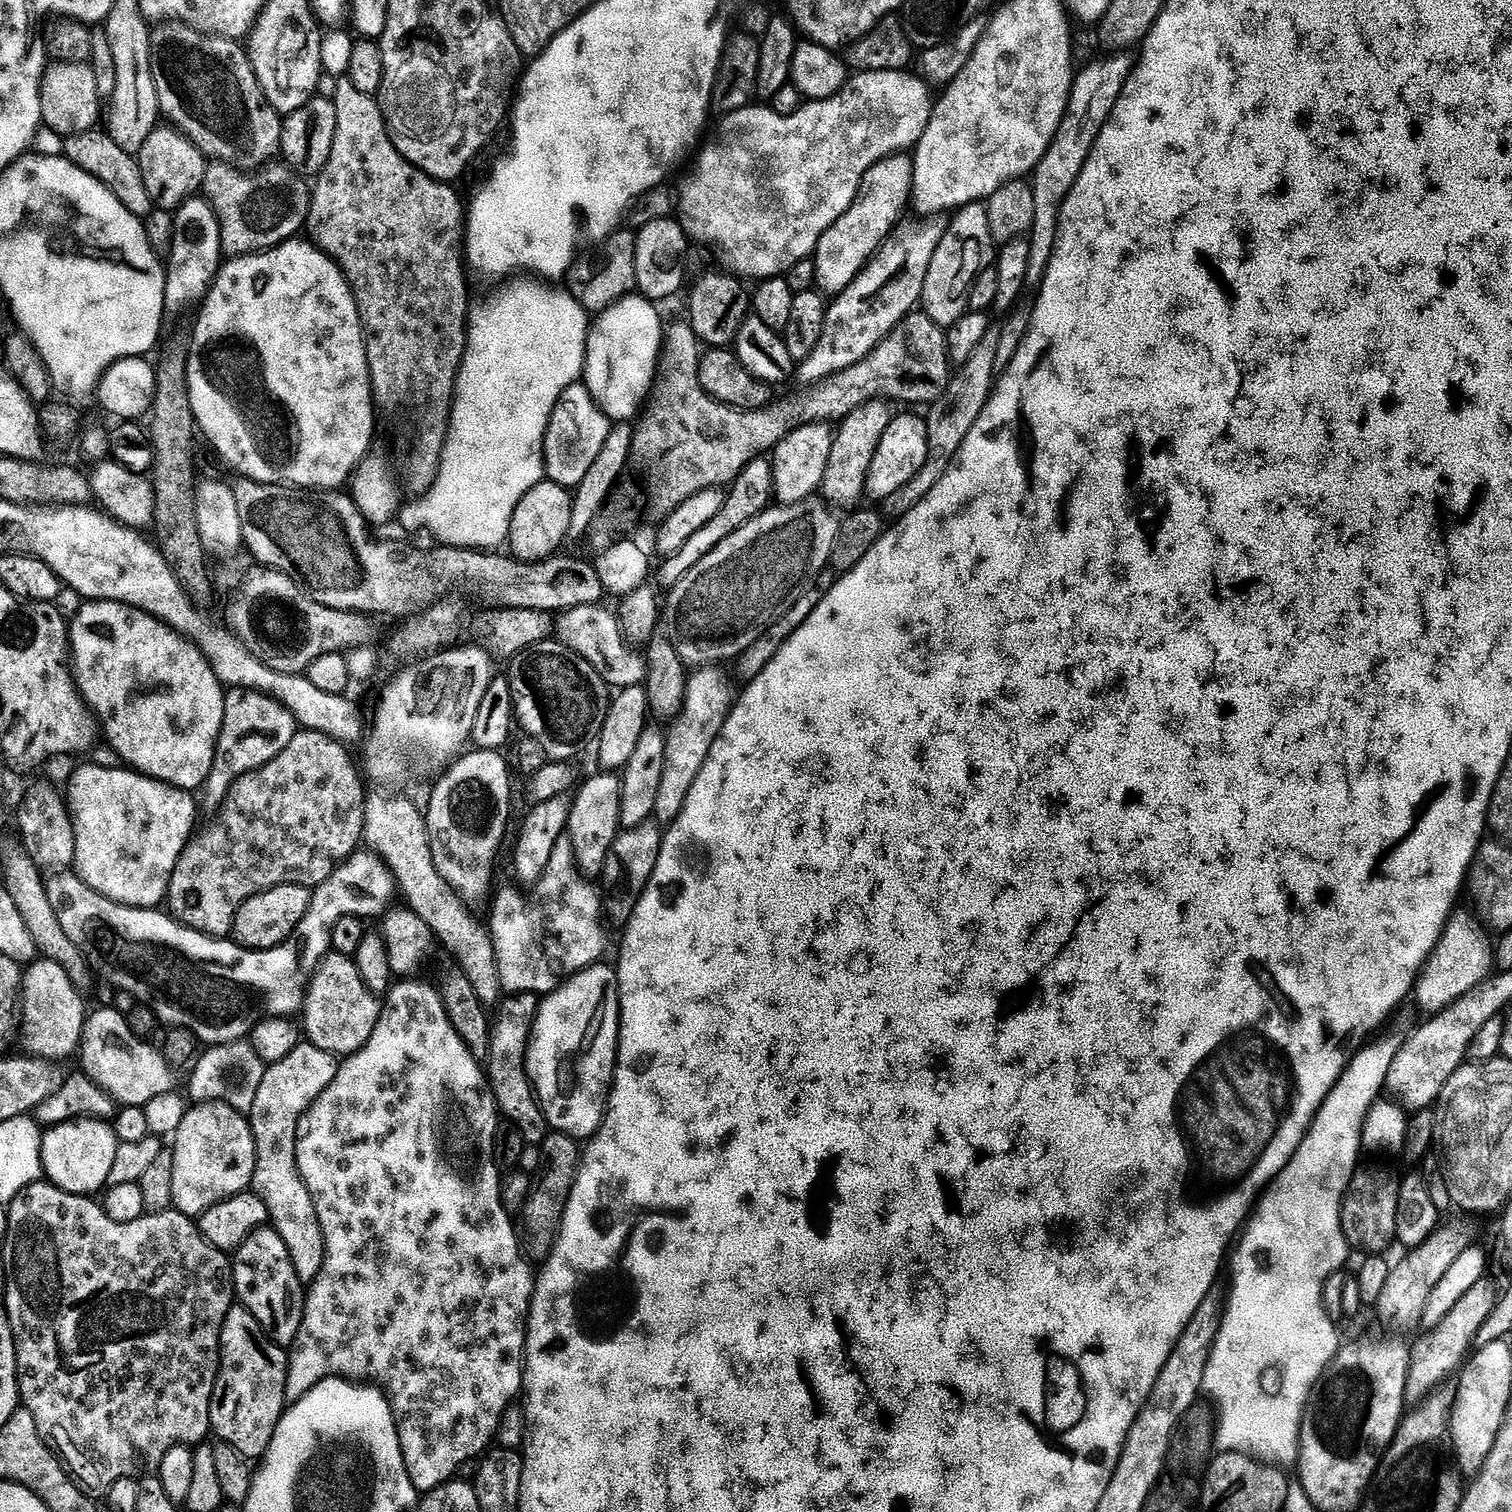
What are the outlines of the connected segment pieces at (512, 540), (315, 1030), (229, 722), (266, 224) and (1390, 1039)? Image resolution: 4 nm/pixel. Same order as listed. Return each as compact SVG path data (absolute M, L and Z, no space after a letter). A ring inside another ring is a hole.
M543 479L538 486L534 486L518 502L514 510L514 518L510 518L510 530L508 531L507 547L515 559L523 560L526 564L538 564L542 560L551 560L553 556L561 551L560 548L568 540L568 531L570 530L570 518L573 502L573 493L569 489L558 486L553 480Z
M329 951L308 983L302 1011L302 1032L307 1043L326 1050L337 1058L347 1058L366 1046L380 1021L382 1000L365 986L355 959Z
M229 687L224 697L222 730L216 743L214 766L208 775L206 793L213 802L224 799L234 781L247 772L266 766L296 737L298 731L294 714L284 704L267 692L254 689Z
M209 163L205 170L205 180L202 187L202 196L211 205L217 222L220 223L221 250L228 258L237 256L255 256L257 252L266 252L269 248L275 248L277 244L284 244L293 239L296 232L305 227L308 222L308 211L312 205L312 193L310 184L305 177L297 176L287 166L268 166L257 171L254 178L251 175L237 172L225 164ZM260 184L276 184L276 192L263 192Z
M1396 1032L1393 1036L1388 1036L1385 1040L1380 1040L1377 1044L1369 1043L1367 1046L1360 1049L1355 1056L1352 1057L1352 1063L1348 1065L1343 1075L1340 1076L1340 1080L1336 1083L1335 1087L1332 1088L1332 1093L1324 1099L1324 1105L1318 1110L1318 1114L1312 1119L1312 1124L1308 1128L1308 1132L1304 1135L1304 1141L1298 1146L1298 1150L1294 1154L1294 1158L1290 1158L1288 1165L1282 1169L1276 1176L1275 1180L1264 1189L1262 1195L1259 1197L1258 1203L1255 1205L1254 1211L1251 1213L1250 1219L1247 1221L1246 1227L1243 1229L1242 1235L1239 1237L1238 1243L1235 1245L1234 1251L1230 1256L1230 1264L1232 1260L1232 1293L1229 1291L1226 1296L1226 1307L1223 1309L1223 1316L1220 1320L1220 1329L1217 1332L1216 1341L1213 1344L1212 1353L1208 1358L1208 1365L1206 1366L1206 1374L1204 1375L1204 1386L1203 1391L1205 1393L1209 1392L1213 1396L1211 1399L1214 1401L1215 1407L1218 1409L1218 1423L1216 1425L1216 1448L1220 1452L1241 1452L1247 1456L1252 1456L1256 1460L1260 1461L1262 1464L1267 1464L1269 1466L1285 1466L1284 1464L1295 1465L1300 1458L1300 1427L1302 1426L1302 1418L1304 1417L1304 1407L1306 1402L1310 1398L1312 1393L1312 1387L1319 1382L1320 1377L1328 1371L1328 1363L1336 1357L1337 1352L1340 1351L1342 1347L1342 1339L1336 1333L1336 1328L1338 1328L1337 1321L1331 1320L1326 1314L1324 1309L1324 1284L1329 1280L1330 1277L1337 1275L1341 1271L1340 1267L1348 1260L1348 1248L1350 1249L1350 1241L1347 1236L1344 1235L1344 1222L1342 1219L1342 1209L1344 1207L1344 1197L1348 1194L1348 1188L1352 1185L1352 1177L1356 1175L1358 1171L1358 1165L1356 1163L1360 1160L1360 1152L1362 1153L1361 1136L1363 1134L1363 1128L1365 1120L1367 1120L1370 1112L1373 1111L1376 1099L1380 1096L1380 1091L1383 1093L1385 1091L1385 1084L1387 1082L1387 1075L1390 1074L1391 1063L1394 1062L1395 1056L1398 1054L1400 1048L1405 1042L1405 1033Z

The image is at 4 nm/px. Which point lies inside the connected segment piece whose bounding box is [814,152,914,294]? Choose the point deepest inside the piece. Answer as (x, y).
(885, 190)

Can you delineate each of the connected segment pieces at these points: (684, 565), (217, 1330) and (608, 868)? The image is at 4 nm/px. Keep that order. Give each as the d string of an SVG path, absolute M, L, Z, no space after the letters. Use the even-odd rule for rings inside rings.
M764 456L753 459L745 466L742 474L729 485L727 494L724 497L722 509L714 518L710 518L706 526L702 526L694 536L688 539L682 550L673 556L667 557L658 572L658 582L664 590L670 590L678 583L696 564L703 563L703 560L718 544L724 541L734 532L743 526L747 521L759 516L765 508L769 507L772 500L772 466L771 461Z
M37 1182L29 1185L28 1188L22 1189L12 1202L7 1205L8 1229L2 1238L2 1244L4 1244L2 1270L10 1270L12 1266L24 1266L24 1298L2 1298L2 1307L8 1311L8 1314L14 1314L14 1312L20 1314L20 1312L24 1312L22 1318L20 1316L16 1318L16 1320L24 1320L24 1356L16 1356L16 1381L20 1387L20 1403L23 1411L29 1412L32 1415L38 1434L44 1439L44 1443L59 1456L60 1462L67 1468L69 1476L81 1488L89 1493L97 1494L96 1492L103 1493L109 1486L119 1480L136 1480L137 1478L141 1478L140 1476L146 1475L147 1472L155 1473L159 1469L162 1458L166 1458L166 1454L172 1448L200 1446L207 1441L204 1439L210 1436L212 1432L212 1423L210 1422L212 1391L216 1385L216 1374L220 1371L220 1335L222 1334L222 1326L226 1322L226 1314L234 1307L234 1285L232 1283L232 1266L229 1257L205 1242L204 1235L200 1233L197 1221L193 1217L184 1216L175 1210L169 1210L167 1212L145 1214L134 1222L114 1222L114 1218L110 1218L104 1213L103 1203L96 1201L95 1204L94 1201L95 1199L92 1196L75 1196L51 1182Z
M649 819L621 831L616 837L610 854L606 854L606 862L598 877L598 888L602 893L603 919L609 925L627 925L628 919L634 914L636 903L650 882L650 874L654 874L654 866L658 862L660 841L662 839L661 825L655 819Z

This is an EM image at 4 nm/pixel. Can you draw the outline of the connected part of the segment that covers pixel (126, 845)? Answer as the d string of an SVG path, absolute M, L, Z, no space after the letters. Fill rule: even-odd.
M88 764L78 769L68 784L66 803L77 840L74 872L86 886L116 904L159 909L168 895L176 863L197 827L197 797L119 767Z

